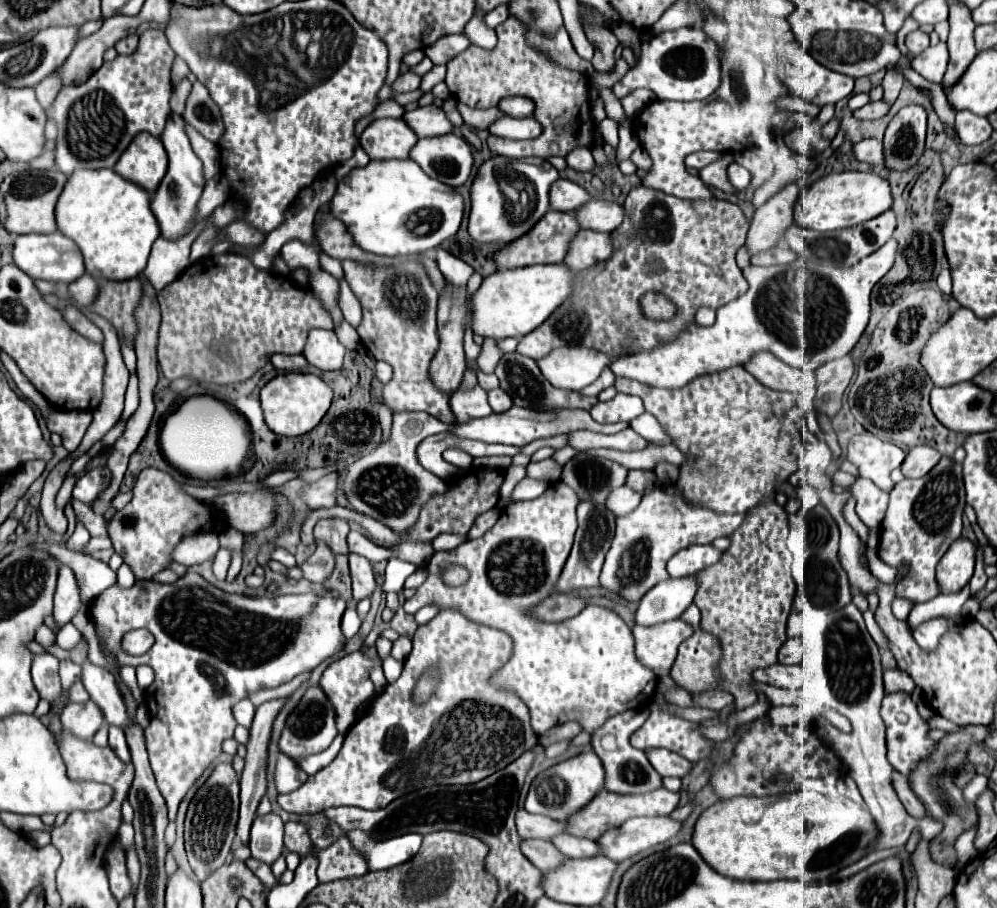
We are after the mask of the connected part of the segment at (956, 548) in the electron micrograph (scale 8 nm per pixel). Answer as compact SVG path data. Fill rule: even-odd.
M961 537L941 557L937 565L937 585L943 595L959 593L969 583L975 565L975 551L975 543Z

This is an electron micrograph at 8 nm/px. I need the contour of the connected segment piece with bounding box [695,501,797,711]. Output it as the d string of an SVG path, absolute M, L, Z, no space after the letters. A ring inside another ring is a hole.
M775 501L761 505L759 509L747 515L745 523L731 535L731 547L723 551L717 565L699 571L697 579L701 587L695 595L695 603L701 609L701 629L715 635L721 643L723 657L719 661L719 687L723 691L731 691L735 695L735 709L741 711L757 701L757 693L753 693L753 671L761 667L771 667L777 663L777 653L781 645L787 641L787 621L793 609L793 597L797 595L797 583L791 577L793 555L787 549L785 541L789 535L789 515Z

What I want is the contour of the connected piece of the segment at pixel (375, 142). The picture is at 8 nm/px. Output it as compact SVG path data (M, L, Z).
M375 119L361 133L361 147L373 161L409 159L417 135L405 119Z

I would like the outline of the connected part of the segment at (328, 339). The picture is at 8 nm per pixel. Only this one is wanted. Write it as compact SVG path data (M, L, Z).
M311 329L303 355L321 371L337 371L343 367L345 347L339 343L335 331Z

